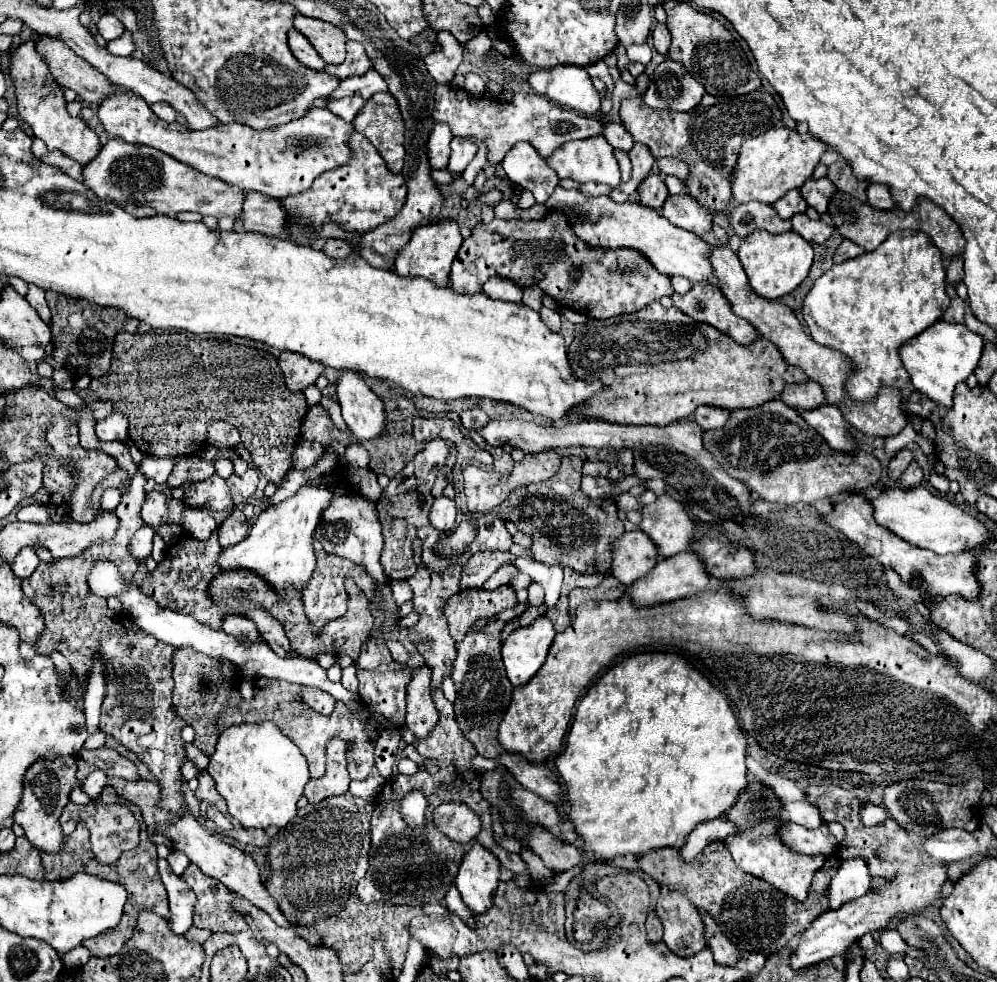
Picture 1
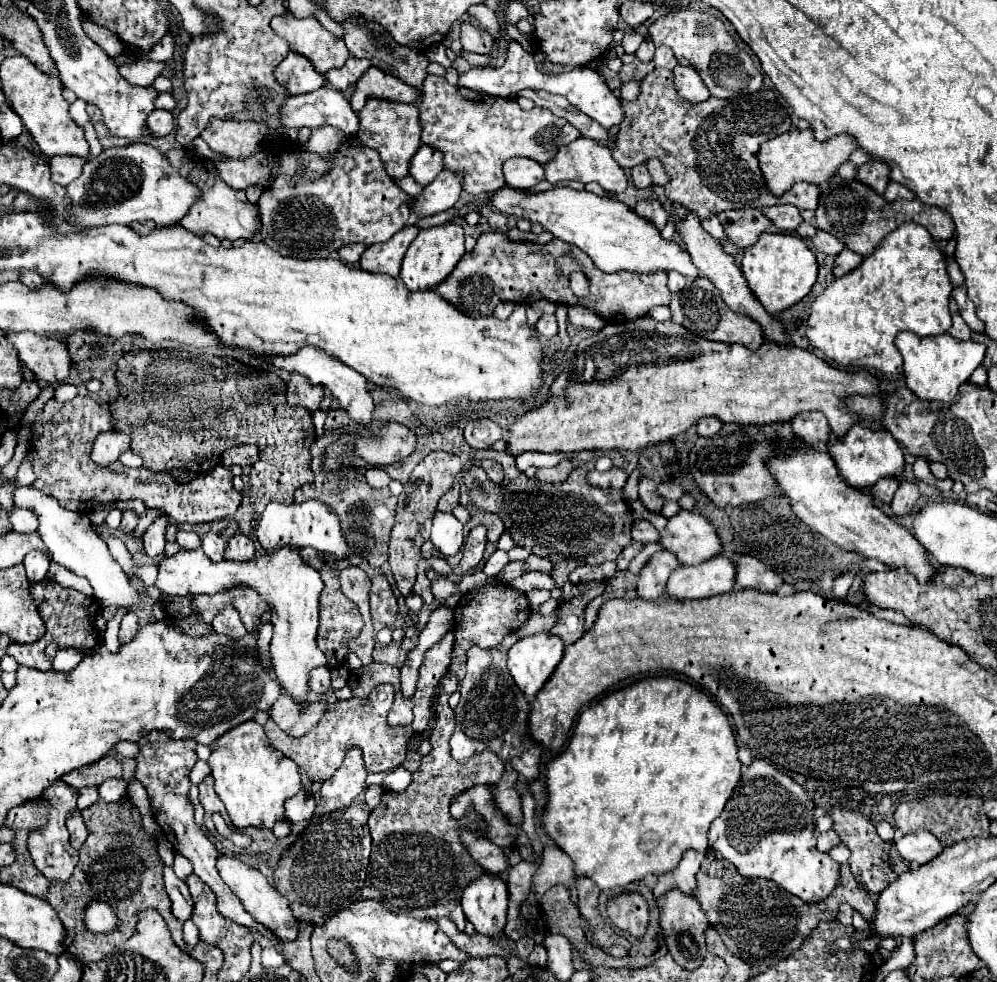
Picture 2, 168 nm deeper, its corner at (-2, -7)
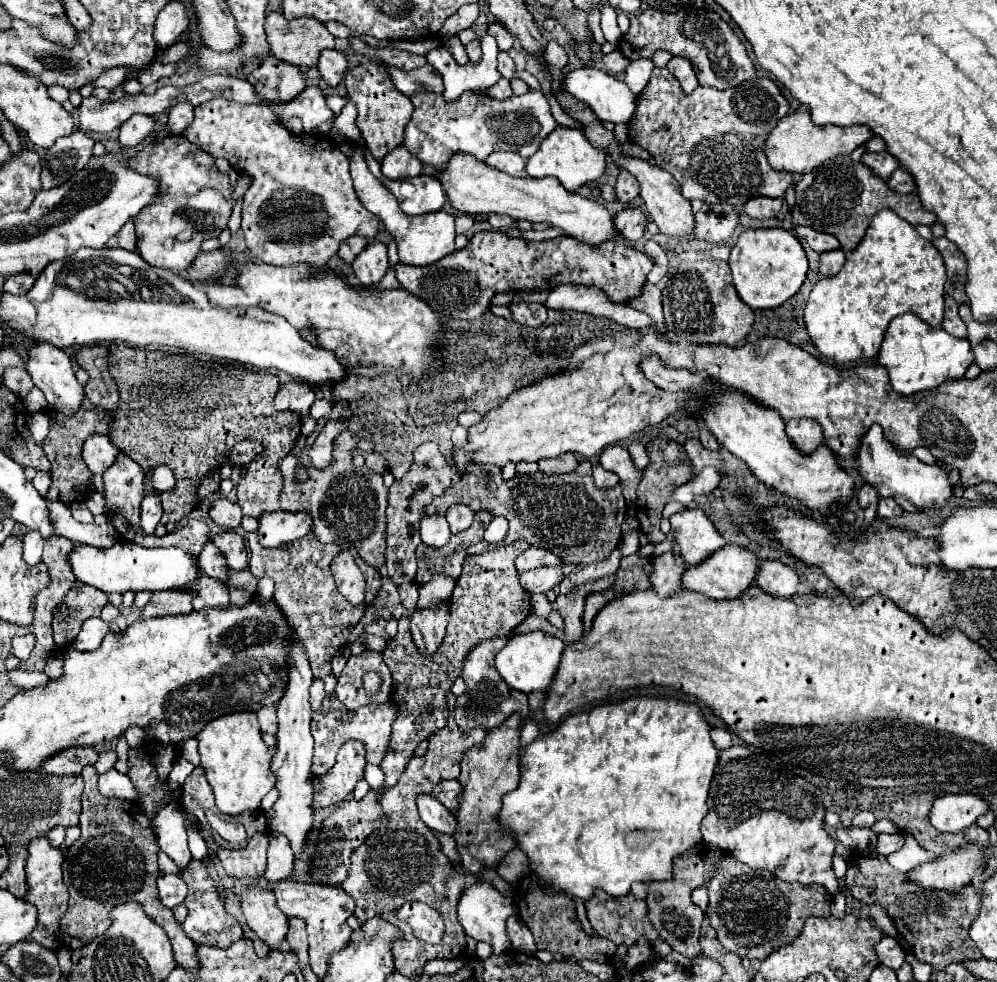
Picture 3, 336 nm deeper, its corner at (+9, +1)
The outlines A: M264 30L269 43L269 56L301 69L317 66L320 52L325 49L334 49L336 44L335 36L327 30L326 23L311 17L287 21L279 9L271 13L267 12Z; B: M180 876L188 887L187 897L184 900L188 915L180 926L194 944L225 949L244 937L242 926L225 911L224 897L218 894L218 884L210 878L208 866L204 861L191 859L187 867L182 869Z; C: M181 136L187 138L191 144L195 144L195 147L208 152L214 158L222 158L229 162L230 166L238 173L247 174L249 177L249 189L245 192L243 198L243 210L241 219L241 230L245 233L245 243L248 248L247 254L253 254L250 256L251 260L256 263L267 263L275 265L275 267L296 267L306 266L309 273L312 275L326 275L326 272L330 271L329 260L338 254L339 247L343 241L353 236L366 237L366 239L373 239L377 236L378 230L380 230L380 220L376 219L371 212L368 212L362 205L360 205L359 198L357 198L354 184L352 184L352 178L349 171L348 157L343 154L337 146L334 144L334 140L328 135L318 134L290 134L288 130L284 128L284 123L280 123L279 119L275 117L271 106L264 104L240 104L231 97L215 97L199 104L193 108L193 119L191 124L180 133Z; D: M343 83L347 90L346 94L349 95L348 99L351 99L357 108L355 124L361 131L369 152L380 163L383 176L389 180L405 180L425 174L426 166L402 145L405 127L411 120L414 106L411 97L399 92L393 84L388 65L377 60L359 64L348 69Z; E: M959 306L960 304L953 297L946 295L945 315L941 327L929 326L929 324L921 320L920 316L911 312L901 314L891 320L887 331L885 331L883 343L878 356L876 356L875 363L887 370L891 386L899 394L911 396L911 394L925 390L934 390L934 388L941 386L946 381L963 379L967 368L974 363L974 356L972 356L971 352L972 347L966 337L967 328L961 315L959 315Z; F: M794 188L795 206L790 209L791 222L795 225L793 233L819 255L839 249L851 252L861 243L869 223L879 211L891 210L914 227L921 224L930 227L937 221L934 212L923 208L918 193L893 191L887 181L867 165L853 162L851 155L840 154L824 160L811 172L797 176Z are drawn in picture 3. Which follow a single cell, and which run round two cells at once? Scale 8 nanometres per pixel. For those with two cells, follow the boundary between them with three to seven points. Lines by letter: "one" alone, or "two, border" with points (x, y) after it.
A: one
B: one
C: one
D: two, border (402, 145), (398, 145), (389, 151), (382, 158), (381, 162)
E: two, border (941, 327), (952, 335), (965, 337)
F: two, border (795, 227), (797, 225), (807, 225), (817, 230), (827, 231), (836, 238), (842, 248)

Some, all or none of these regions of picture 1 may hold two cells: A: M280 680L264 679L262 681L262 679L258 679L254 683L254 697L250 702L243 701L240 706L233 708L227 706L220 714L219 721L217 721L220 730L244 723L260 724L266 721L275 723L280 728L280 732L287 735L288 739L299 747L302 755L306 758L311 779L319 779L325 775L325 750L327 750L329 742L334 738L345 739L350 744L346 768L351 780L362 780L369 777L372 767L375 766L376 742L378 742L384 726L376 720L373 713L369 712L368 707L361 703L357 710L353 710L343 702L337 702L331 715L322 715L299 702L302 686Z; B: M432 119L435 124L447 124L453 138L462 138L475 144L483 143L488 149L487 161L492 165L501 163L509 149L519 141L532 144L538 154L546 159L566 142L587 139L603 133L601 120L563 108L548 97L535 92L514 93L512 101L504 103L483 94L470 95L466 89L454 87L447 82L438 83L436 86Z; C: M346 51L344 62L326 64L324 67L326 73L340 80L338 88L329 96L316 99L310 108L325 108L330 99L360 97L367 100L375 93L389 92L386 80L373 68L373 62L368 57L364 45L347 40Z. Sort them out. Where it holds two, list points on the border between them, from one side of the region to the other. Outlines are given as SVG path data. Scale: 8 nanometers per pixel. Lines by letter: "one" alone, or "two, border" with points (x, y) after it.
A: one
B: one
C: two, border (372, 68), (369, 68), (362, 74), (346, 76), (340, 80)

